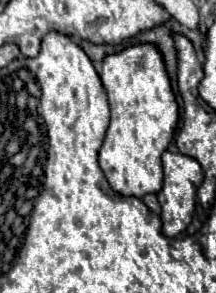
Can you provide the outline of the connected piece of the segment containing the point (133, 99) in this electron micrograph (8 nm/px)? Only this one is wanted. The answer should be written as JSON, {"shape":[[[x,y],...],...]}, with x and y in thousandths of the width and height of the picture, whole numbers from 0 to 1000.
{"shape":[[[620,150],[491,191],[463,246],[509,348],[509,423],[463,505],[463,573],[519,648],[574,669],[731,655],[750,642],[750,519],[824,430],[824,348],[769,253],[759,198],[713,150]]]}

